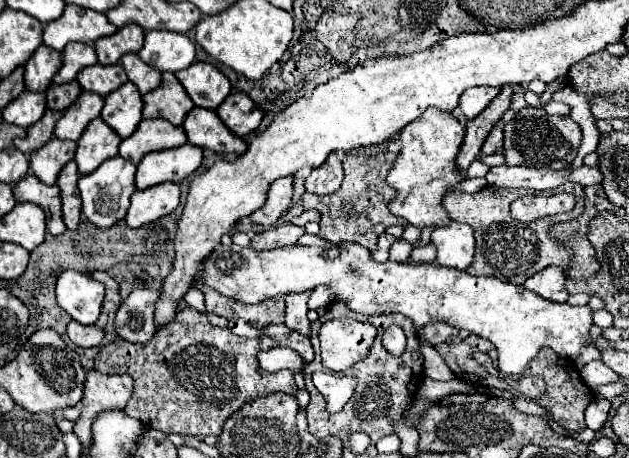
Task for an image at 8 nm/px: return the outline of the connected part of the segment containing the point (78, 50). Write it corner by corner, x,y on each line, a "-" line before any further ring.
69,43
63,51
63,67
53,77
53,83
69,83
77,77
77,73
85,67
97,63
97,55
93,45
87,43

